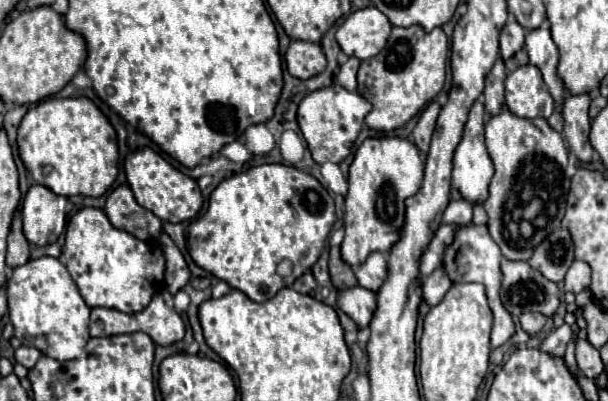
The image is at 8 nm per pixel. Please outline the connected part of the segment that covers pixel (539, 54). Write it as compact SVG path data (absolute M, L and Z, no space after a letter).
M537 28L527 32L525 38L525 50L529 54L529 64L539 66L545 84L549 86L549 92L555 100L555 106L563 104L565 96L565 84L557 74L557 64L559 64L559 50L551 38L551 32L545 28Z

